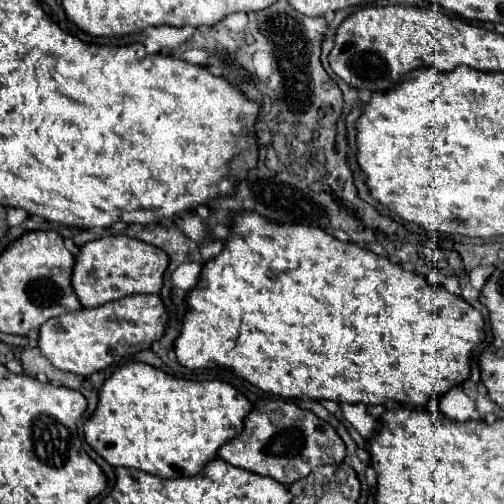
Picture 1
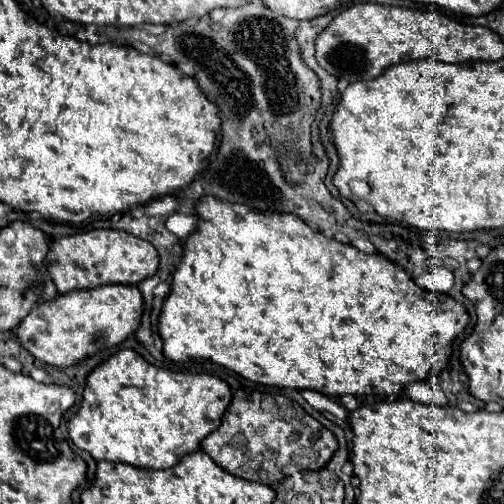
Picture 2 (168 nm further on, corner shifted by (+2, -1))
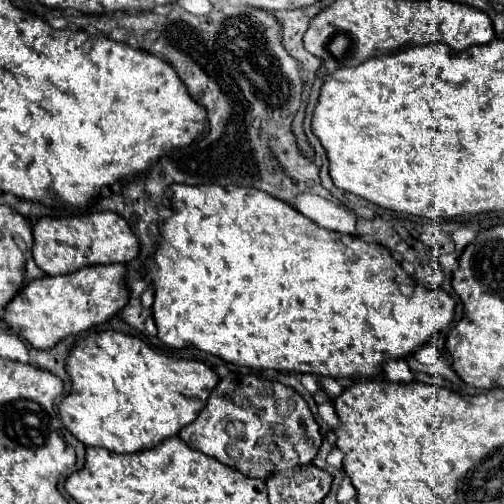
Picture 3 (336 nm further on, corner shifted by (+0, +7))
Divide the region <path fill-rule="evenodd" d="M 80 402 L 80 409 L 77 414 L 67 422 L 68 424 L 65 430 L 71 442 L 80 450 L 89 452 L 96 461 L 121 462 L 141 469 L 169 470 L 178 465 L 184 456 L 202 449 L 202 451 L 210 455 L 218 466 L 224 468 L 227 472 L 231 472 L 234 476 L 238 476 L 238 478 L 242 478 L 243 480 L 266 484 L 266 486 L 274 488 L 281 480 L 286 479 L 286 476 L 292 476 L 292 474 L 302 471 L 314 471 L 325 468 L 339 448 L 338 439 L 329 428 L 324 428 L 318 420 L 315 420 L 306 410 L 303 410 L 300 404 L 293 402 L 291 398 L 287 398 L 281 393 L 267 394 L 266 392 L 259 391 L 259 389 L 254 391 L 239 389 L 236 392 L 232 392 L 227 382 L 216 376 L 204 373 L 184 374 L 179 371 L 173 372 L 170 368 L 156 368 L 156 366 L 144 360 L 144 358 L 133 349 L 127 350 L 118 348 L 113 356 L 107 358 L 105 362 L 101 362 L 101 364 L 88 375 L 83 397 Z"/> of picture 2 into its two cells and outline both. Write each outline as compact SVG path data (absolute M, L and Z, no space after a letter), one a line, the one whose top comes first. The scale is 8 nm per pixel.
M118 348L113 356L107 358L105 362L101 362L101 364L98 365L97 368L90 373L90 375L88 375L83 397L80 401L80 409L77 414L73 418L70 418L67 422L68 424L65 431L68 438L71 439L71 442L73 442L77 448L89 452L89 454L91 454L96 461L121 462L124 464L129 464L130 466L149 470L169 470L178 465L184 456L200 450L202 440L220 428L222 425L222 417L226 413L227 407L229 407L232 403L232 398L233 392L230 390L227 382L217 378L216 376L204 373L184 374L179 371L173 372L170 368L156 368L156 366L153 366L144 360L144 358L140 356L140 354L137 354L137 352L133 349L127 350Z
M239 389L233 392L232 403L222 417L222 425L202 440L201 449L234 476L273 488L286 476L321 470L338 450L338 439L302 408L281 393Z

